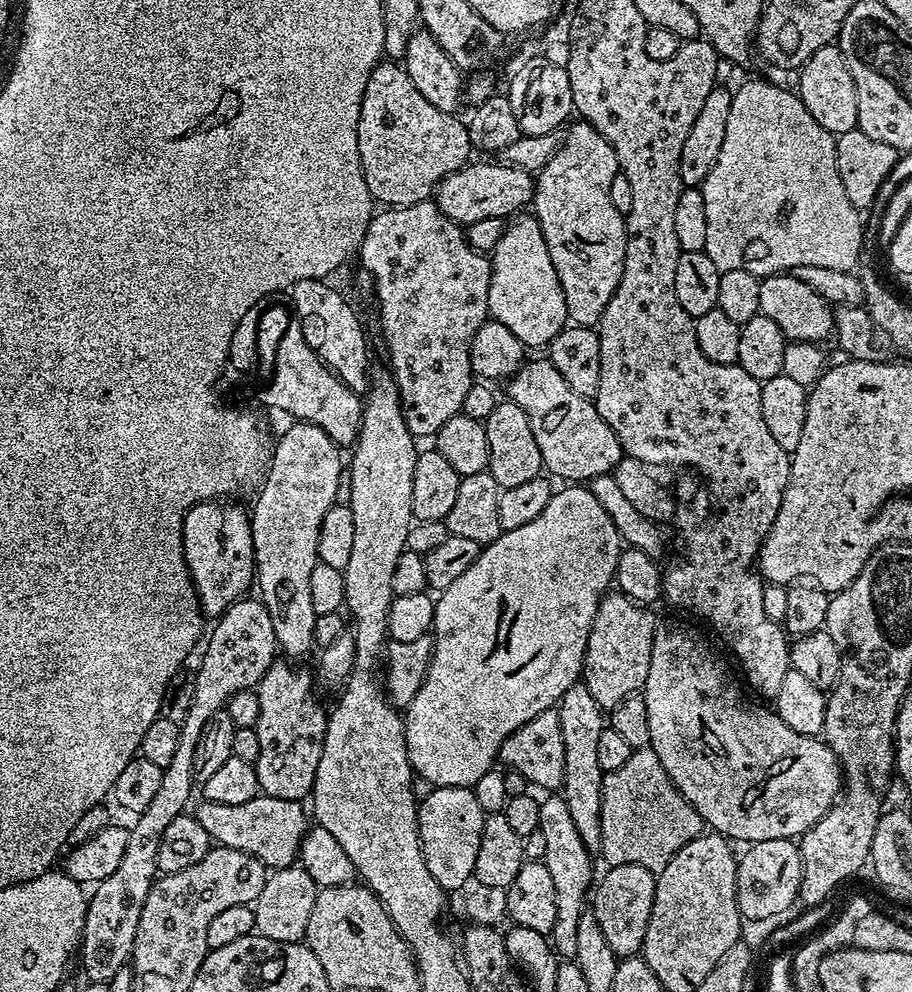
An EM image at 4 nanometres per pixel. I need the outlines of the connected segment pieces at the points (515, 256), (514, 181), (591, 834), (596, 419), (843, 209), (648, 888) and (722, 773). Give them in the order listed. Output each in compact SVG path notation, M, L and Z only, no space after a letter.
M520 214L511 223L505 227L490 253L492 273L488 287L488 315L502 322L502 326L529 349L543 349L569 323L562 286L554 262L550 262L546 238L535 215Z
M468 162L463 168L450 173L435 186L434 203L446 218L461 226L482 222L482 218L511 217L533 203L533 173L515 168L513 164L474 164Z
M582 682L570 686L560 699L556 708L558 722L562 724L562 746L564 747L564 769L562 770L562 795L566 802L566 810L570 810L570 818L574 818L574 826L581 836L582 842L589 852L596 854L600 851L602 824L602 788L605 773L598 766L598 738L606 727L605 713L594 702L590 690Z
M546 358L529 359L509 377L509 400L526 414L544 468L566 482L586 482L593 476L609 475L623 456L623 448L610 426L597 413L595 403L577 394Z
M748 80L732 92L730 116L722 148L702 183L706 202L707 254L720 272L750 270L750 274L775 276L794 266L829 267L830 270L855 269L860 260L866 228L861 213L846 198L836 165L836 136L828 132L806 110L799 95L768 80Z
M636 864L609 867L604 877L597 879L590 896L590 911L598 918L602 938L610 942L610 950L618 958L635 956L643 949L650 914L654 906L656 876L646 866Z
M668 620L657 623L654 642L652 643L652 653L650 654L650 674L646 678L642 689L642 695L646 702L646 718L650 718L650 747L661 759L662 766L665 767L666 774L672 780L681 794L688 800L690 806L701 816L703 823L711 831L720 833L721 836L728 837L729 841L744 840L748 844L757 844L767 840L790 840L804 835L810 826L814 826L818 821L831 810L836 803L836 797L842 791L842 769L840 760L830 750L820 736L807 736L798 734L798 730L790 730L786 722L771 707L760 704L744 704L744 692L741 681L732 677L732 672L728 669L728 664L700 637L700 632L696 628L691 628L688 624L679 624L676 620Z

